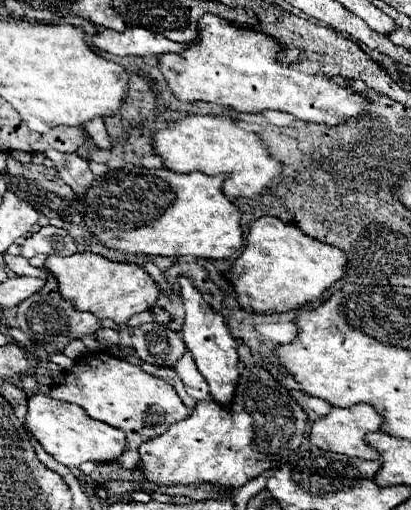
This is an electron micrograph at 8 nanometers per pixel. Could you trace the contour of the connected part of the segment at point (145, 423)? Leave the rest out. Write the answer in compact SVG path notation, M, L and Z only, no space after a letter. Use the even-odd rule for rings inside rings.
M107 351L85 353L81 359L77 359L73 369L65 371L61 381L51 387L49 395L53 399L83 407L91 419L123 429L127 435L127 449L119 457L119 465L125 471L133 471L135 465L139 465L137 449L143 441L163 435L173 423L189 417L189 409L183 405L171 385L125 359L117 359L113 355L109 357Z

